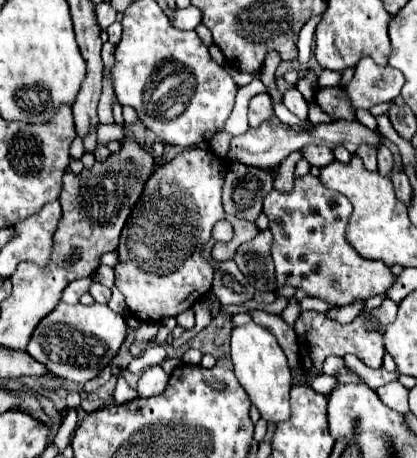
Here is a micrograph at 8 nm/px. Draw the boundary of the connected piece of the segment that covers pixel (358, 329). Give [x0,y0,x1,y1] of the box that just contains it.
[294,298,398,378]

